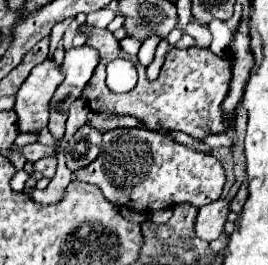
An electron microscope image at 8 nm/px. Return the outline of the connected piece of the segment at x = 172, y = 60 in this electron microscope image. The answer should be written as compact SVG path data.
M81 24L79 30L87 34L87 46L99 52L99 64L95 68L93 78L89 80L89 88L81 94L93 112L105 114L129 114L145 122L151 130L181 130L197 140L203 140L209 132L223 132L223 116L219 116L219 102L227 96L227 84L231 80L231 62L213 54L207 48L193 46L189 50L171 48L163 62L163 70L157 80L147 78L147 68L143 68L137 58L131 58L139 72L139 80L131 92L111 92L105 84L105 68L115 58L125 58L119 42L109 30L93 28L89 24Z

